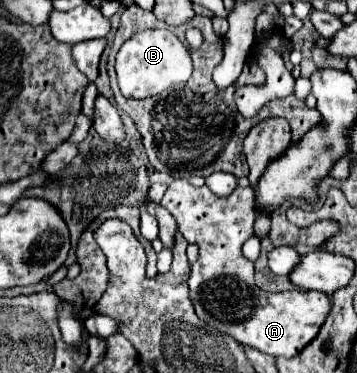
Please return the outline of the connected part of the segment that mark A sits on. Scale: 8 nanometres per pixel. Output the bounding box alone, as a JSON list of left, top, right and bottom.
[161,179,331,357]

